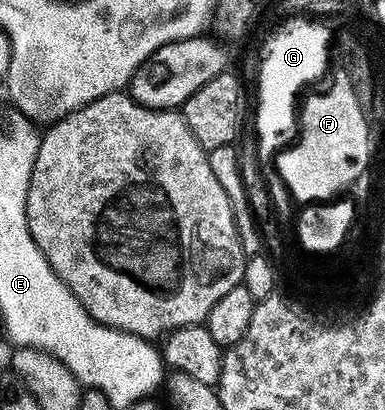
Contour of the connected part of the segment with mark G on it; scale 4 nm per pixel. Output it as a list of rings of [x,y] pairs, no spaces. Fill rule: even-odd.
[[[297,17],[287,20],[268,41],[266,53],[263,52],[259,62],[256,88],[258,95],[256,97],[256,146],[259,164],[265,165],[266,162],[273,160],[273,157],[279,152],[283,143],[289,142],[294,135],[295,127],[298,123],[298,98],[296,95],[300,89],[320,78],[328,63],[328,53],[330,51],[330,39],[332,31],[327,26],[327,22],[320,19],[307,17]]]

